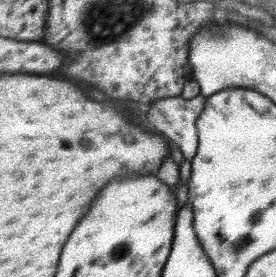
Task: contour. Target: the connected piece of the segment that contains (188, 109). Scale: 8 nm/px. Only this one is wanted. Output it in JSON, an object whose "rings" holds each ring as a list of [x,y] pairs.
{"rings":[[[201,94],[191,99],[181,96],[157,99],[147,111],[147,123],[177,144],[184,160],[191,161],[198,147],[197,118],[205,103]]]}

